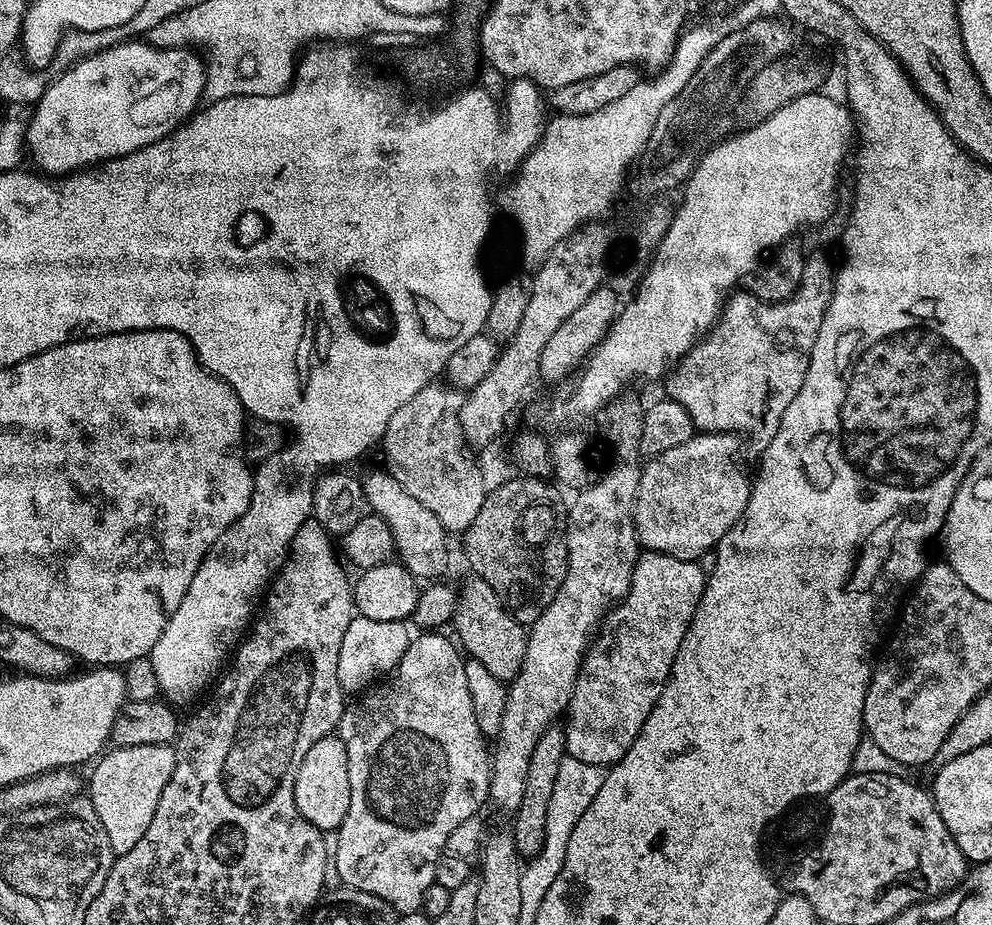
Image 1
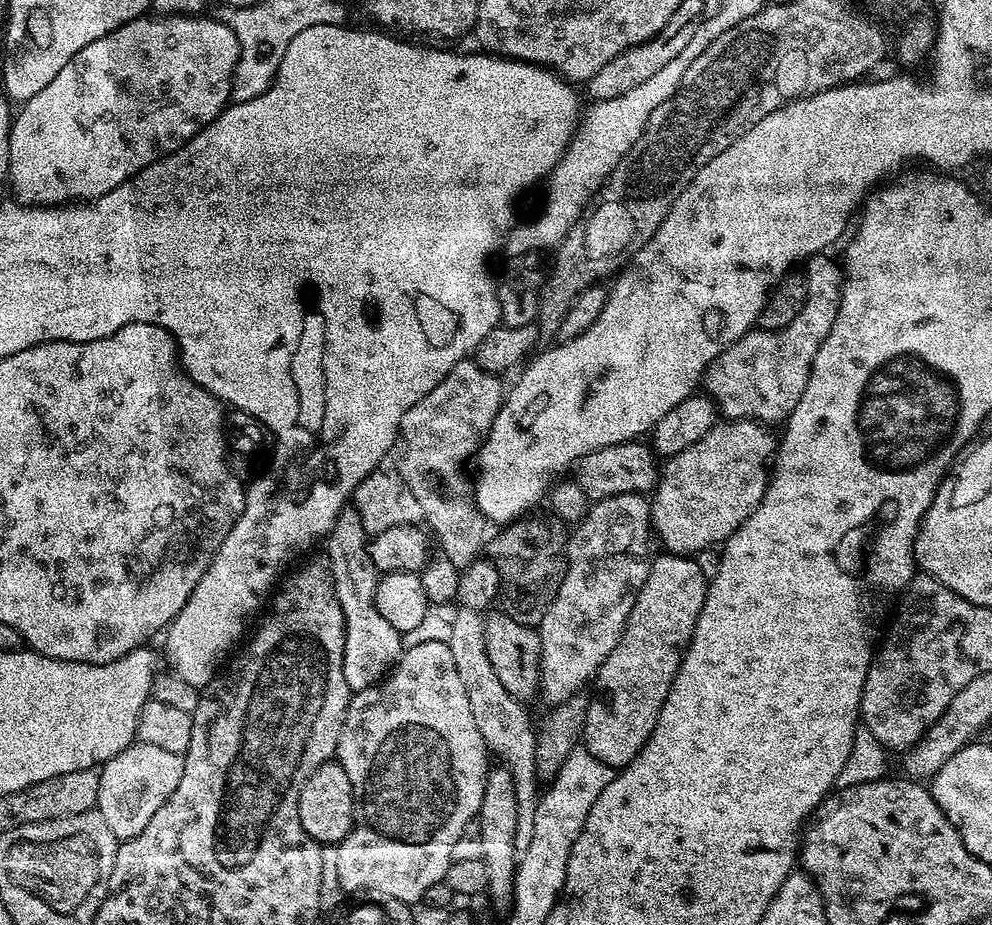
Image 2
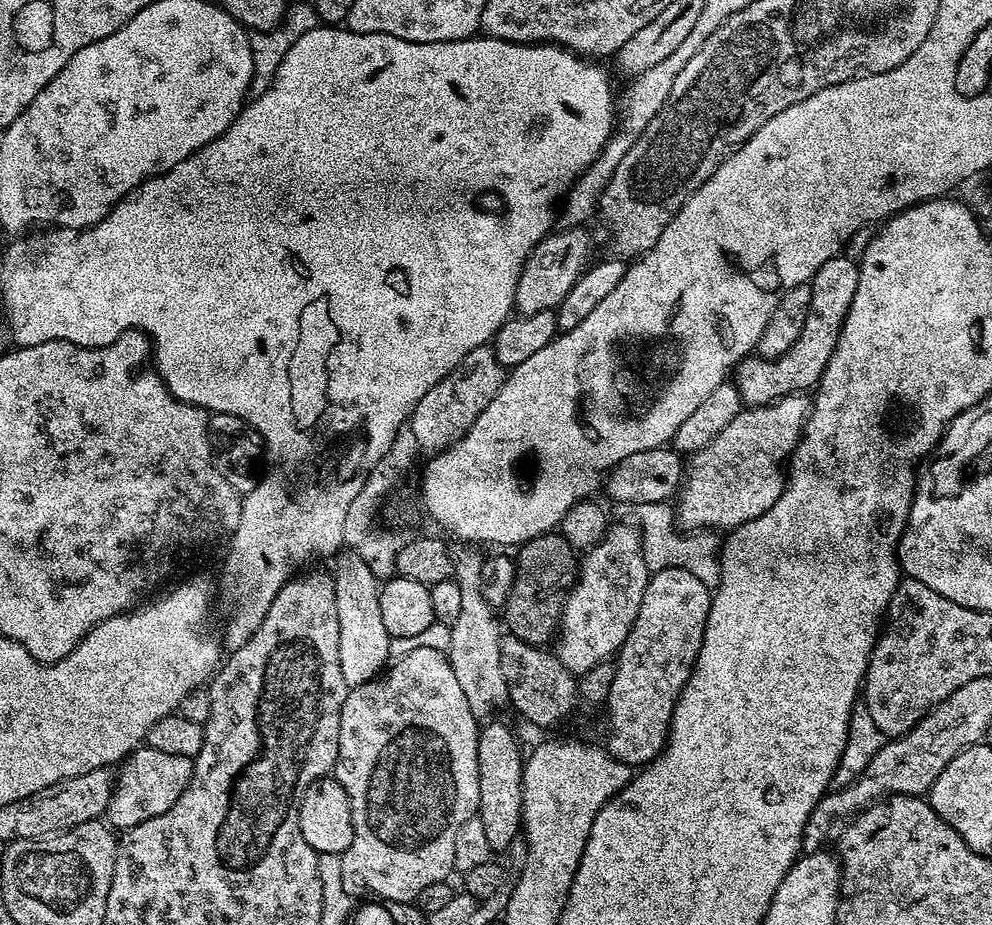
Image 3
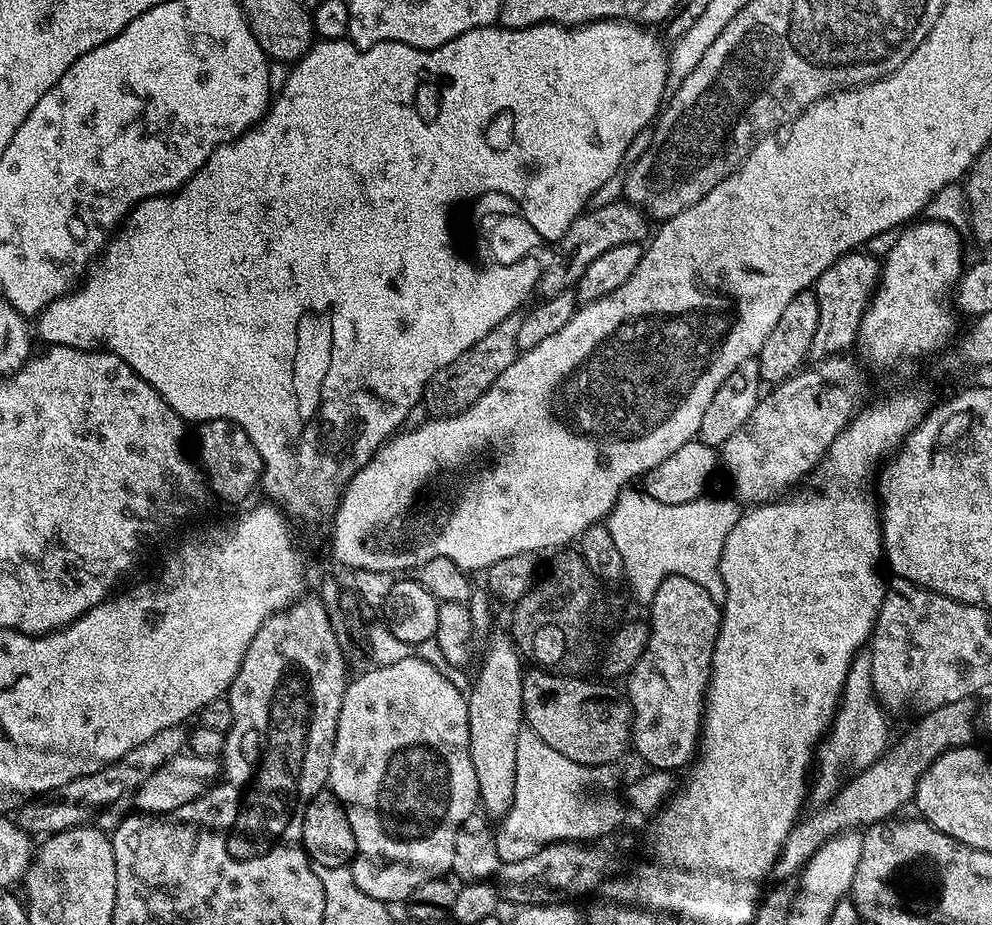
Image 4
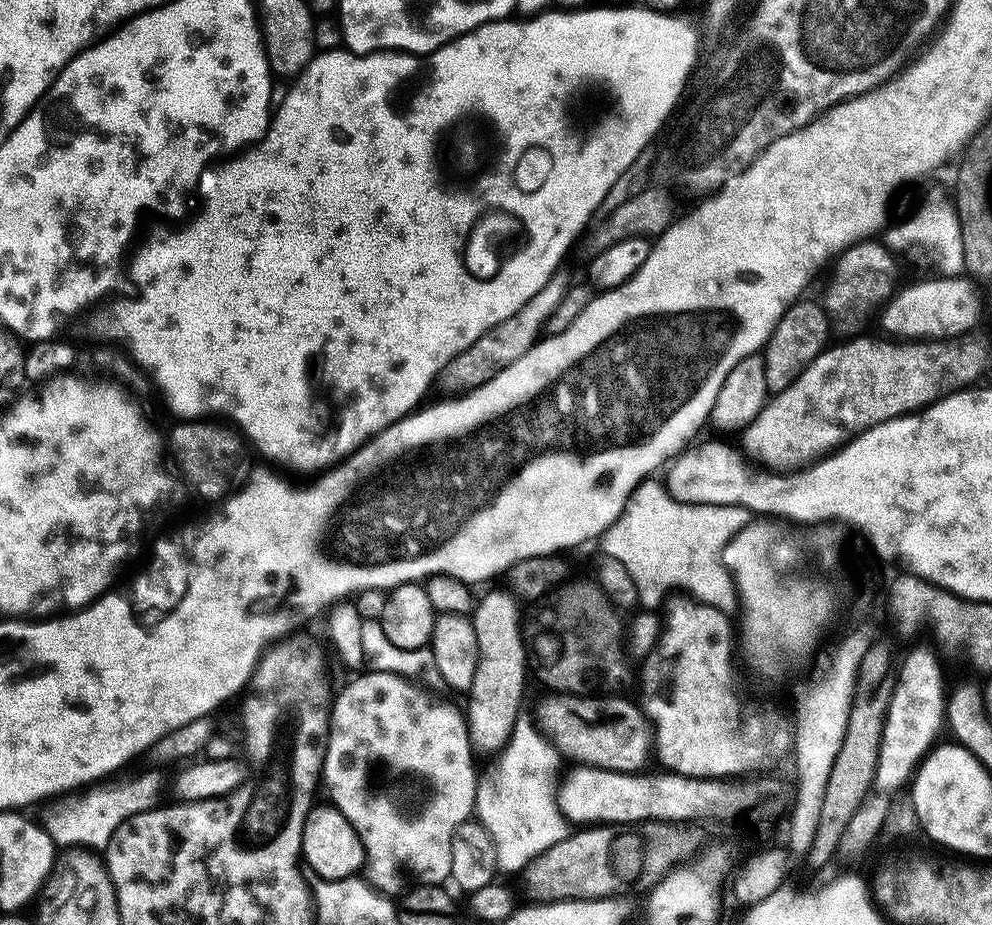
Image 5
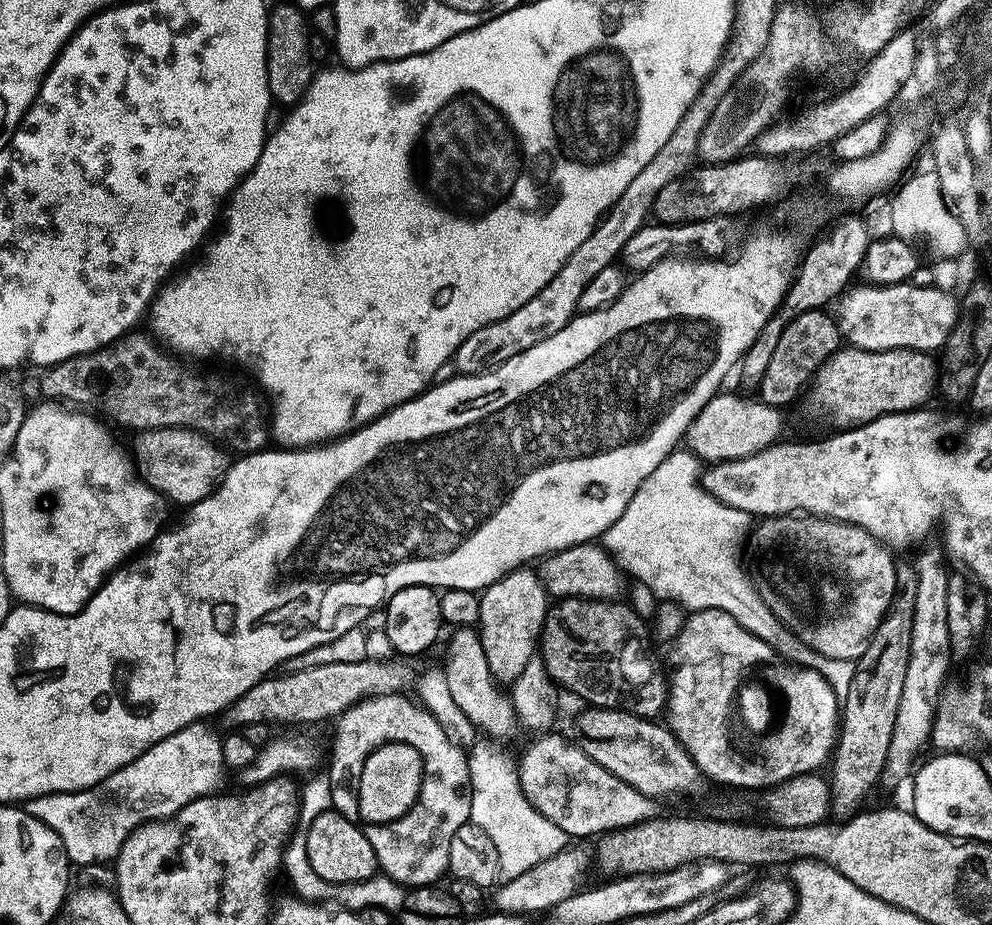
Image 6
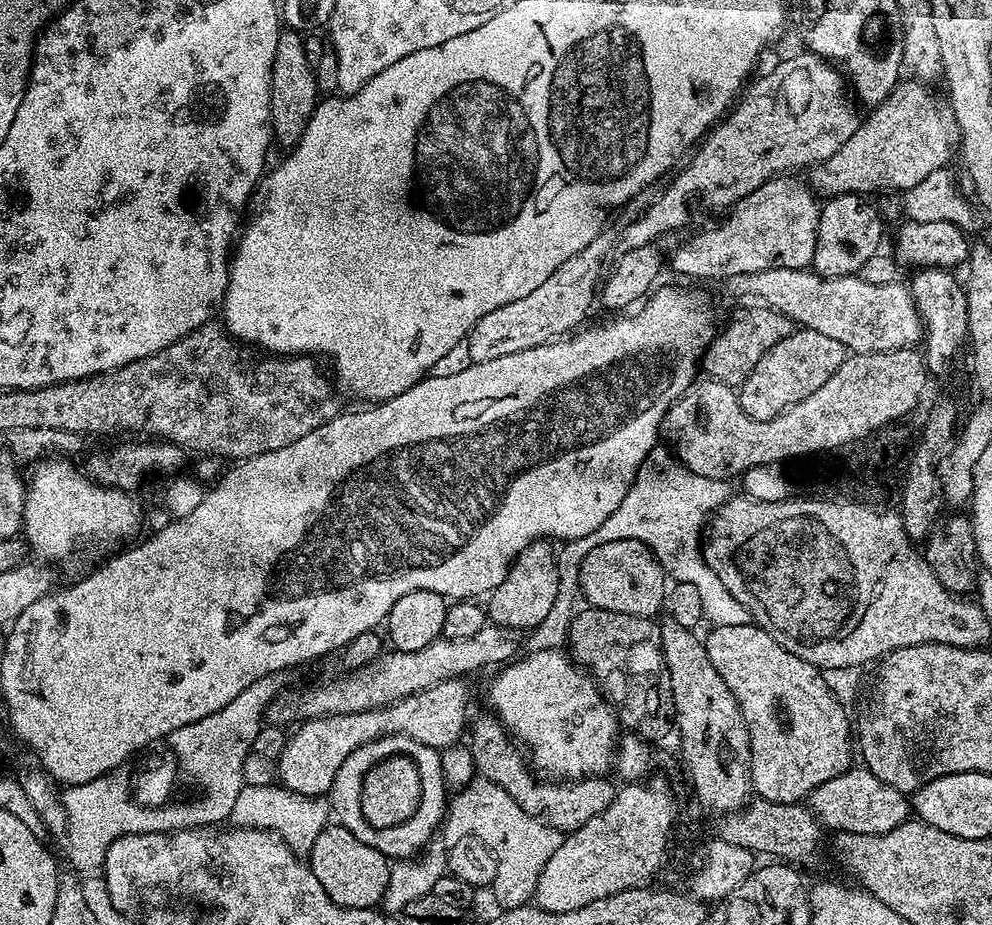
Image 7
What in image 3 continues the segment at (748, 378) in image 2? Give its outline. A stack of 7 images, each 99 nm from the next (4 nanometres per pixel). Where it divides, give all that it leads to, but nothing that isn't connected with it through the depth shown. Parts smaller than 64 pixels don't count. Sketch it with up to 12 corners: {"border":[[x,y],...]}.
{"border":[[857,261],[812,275],[798,342],[749,354],[734,383],[749,408],[815,389],[858,288]]}

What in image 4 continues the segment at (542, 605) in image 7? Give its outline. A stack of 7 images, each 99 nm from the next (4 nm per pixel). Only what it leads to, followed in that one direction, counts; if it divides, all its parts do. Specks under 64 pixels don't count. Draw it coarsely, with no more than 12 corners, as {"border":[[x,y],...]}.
{"border":[[507,631],[468,697],[479,807],[502,818],[514,802],[525,727],[522,653]]}

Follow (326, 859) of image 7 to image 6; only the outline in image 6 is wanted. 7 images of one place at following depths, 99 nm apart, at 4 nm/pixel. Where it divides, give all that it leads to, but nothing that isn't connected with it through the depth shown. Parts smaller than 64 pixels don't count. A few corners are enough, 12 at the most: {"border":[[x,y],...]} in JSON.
{"border":[[335,810],[306,826],[306,858],[330,884],[378,872],[363,827]]}

